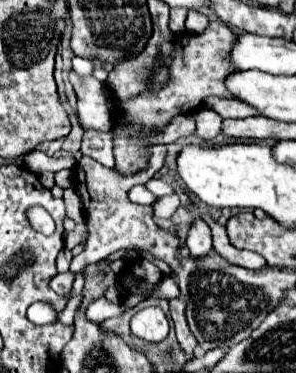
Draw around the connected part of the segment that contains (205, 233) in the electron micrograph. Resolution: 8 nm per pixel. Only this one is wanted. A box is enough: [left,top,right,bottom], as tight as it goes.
[187,221,211,259]

